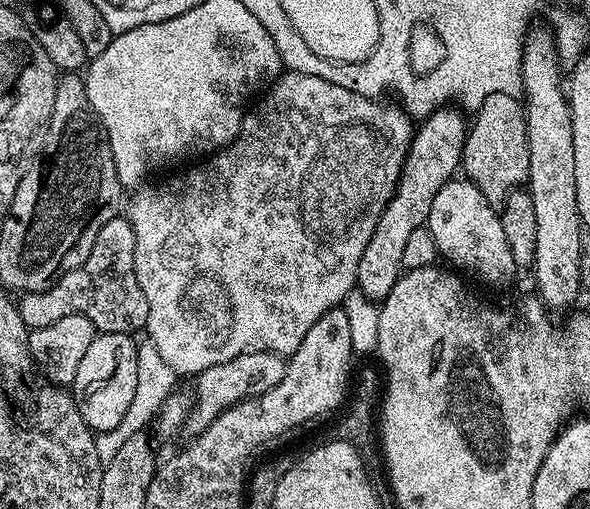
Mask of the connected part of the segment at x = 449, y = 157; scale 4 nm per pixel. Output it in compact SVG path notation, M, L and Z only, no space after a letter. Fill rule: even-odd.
M456 106L438 107L424 116L414 130L395 193L391 201L387 201L387 209L383 209L379 225L375 225L375 233L371 233L371 241L367 241L367 249L363 249L363 257L359 257L356 290L363 292L368 299L380 301L395 289L395 281L399 281L403 273L401 262L406 242L415 229L428 224L435 193L458 174L467 130L464 117Z

